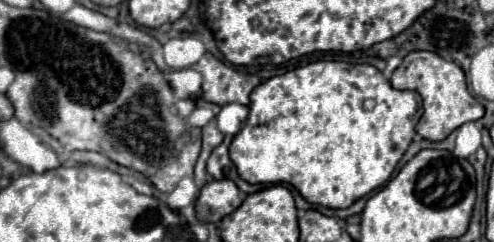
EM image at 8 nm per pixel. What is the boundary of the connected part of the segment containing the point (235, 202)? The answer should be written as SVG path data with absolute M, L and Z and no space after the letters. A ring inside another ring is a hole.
M230 179L210 181L200 189L196 199L196 217L200 223L218 223L242 205L240 189Z

